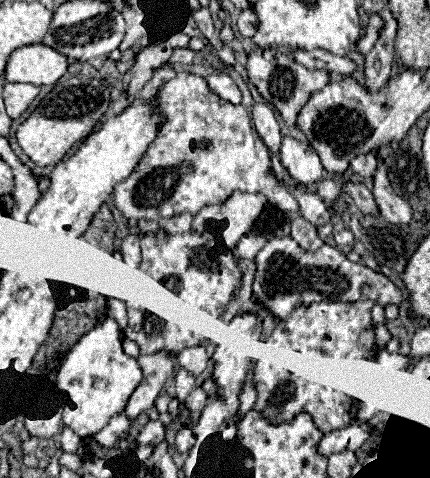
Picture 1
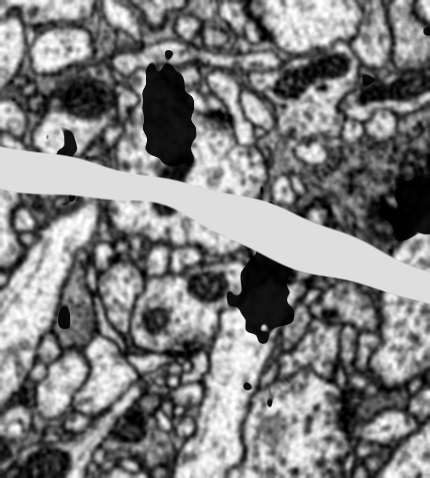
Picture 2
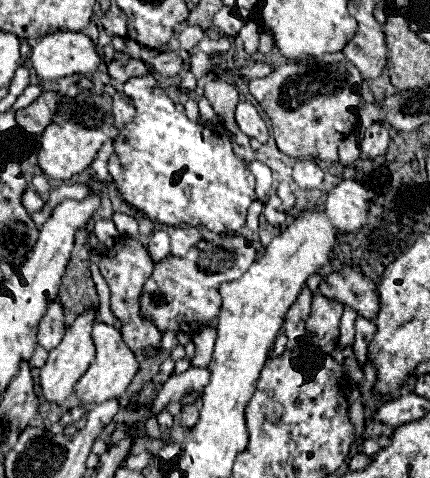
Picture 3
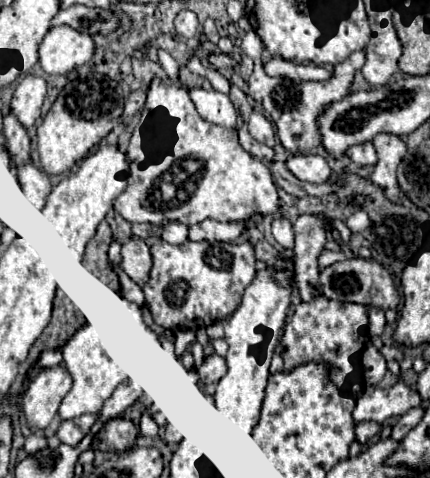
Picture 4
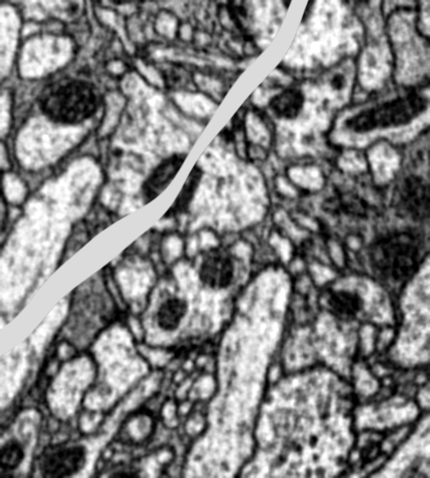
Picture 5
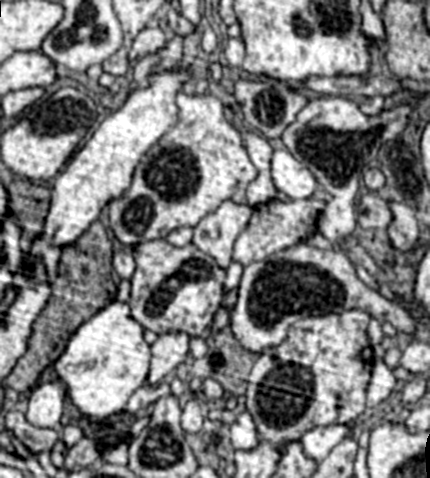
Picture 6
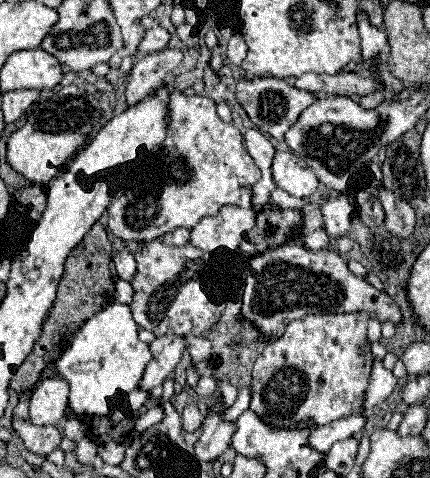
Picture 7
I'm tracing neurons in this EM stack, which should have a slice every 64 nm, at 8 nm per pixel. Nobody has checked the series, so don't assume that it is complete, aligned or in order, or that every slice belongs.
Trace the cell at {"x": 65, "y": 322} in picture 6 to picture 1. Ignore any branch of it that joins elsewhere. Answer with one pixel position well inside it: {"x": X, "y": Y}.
{"x": 80, "y": 308}

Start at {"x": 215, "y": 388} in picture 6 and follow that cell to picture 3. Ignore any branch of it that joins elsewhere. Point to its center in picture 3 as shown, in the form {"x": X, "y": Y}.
{"x": 193, "y": 380}

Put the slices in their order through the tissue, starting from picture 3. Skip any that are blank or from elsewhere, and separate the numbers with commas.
3, 2, 5, 4, 1, 7, 6

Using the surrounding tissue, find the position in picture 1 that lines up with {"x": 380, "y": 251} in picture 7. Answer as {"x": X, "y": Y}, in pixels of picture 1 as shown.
{"x": 383, "y": 244}

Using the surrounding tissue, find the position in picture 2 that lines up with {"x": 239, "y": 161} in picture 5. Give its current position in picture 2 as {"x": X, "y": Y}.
{"x": 240, "y": 144}

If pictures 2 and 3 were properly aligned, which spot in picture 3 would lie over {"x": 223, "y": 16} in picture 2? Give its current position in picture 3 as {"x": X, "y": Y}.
{"x": 221, "y": 25}

